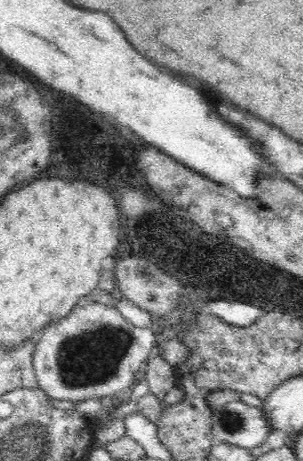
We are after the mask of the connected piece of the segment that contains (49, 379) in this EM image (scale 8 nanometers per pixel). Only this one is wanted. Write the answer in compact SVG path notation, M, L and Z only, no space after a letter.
M93 301L86 306L76 306L65 319L51 321L51 324L35 340L33 368L35 368L38 387L43 389L51 399L59 399L67 403L121 394L137 382L133 378L135 373L139 371L141 365L147 363L147 355L151 353L153 345L156 345L155 330L133 325L113 305L107 306Z

